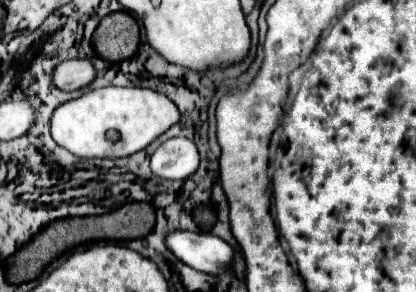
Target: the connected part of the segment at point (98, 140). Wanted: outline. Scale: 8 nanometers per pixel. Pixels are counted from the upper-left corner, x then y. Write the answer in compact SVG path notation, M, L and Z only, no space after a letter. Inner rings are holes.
M107 86L107 88L91 90L91 92L83 94L81 98L61 104L51 116L51 136L59 146L67 148L69 152L73 152L79 158L123 158L123 156L131 156L131 154L147 148L157 136L161 136L165 130L169 130L177 122L179 122L177 106L161 92L155 92L149 88L139 88L139 86L135 86L135 88ZM107 130L117 130L121 134L121 138L117 142L107 140L107 136L105 136Z

